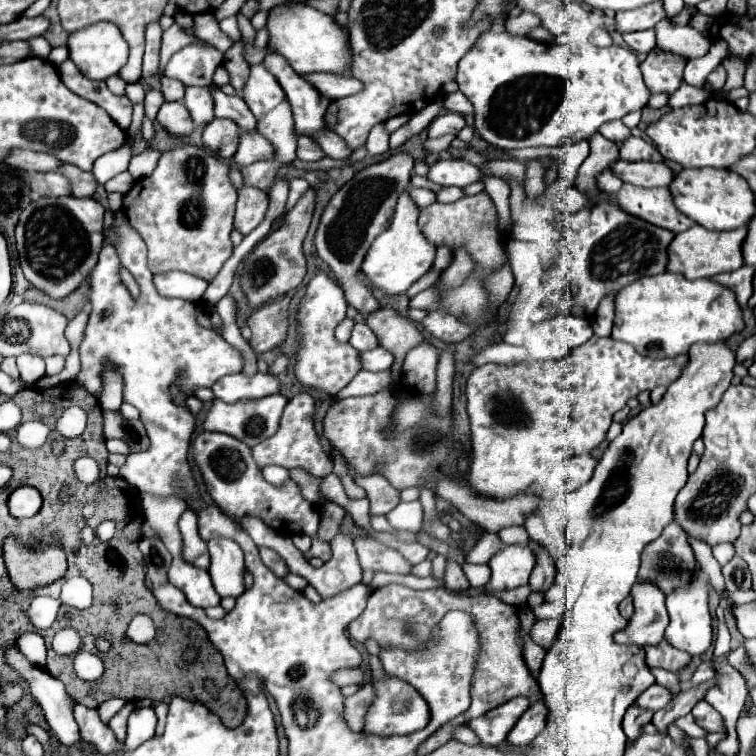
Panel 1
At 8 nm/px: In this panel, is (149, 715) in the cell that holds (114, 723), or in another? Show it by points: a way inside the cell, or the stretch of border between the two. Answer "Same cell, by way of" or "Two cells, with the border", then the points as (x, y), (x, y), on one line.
Two cells, with the border (124, 743), (124, 741), (126, 740), (128, 717), (131, 715), (131, 712), (133, 712), (133, 710), (136, 707)

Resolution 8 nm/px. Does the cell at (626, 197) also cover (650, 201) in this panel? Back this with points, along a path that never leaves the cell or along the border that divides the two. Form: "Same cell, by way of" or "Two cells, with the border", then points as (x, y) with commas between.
Same cell, by way of (647, 200)

